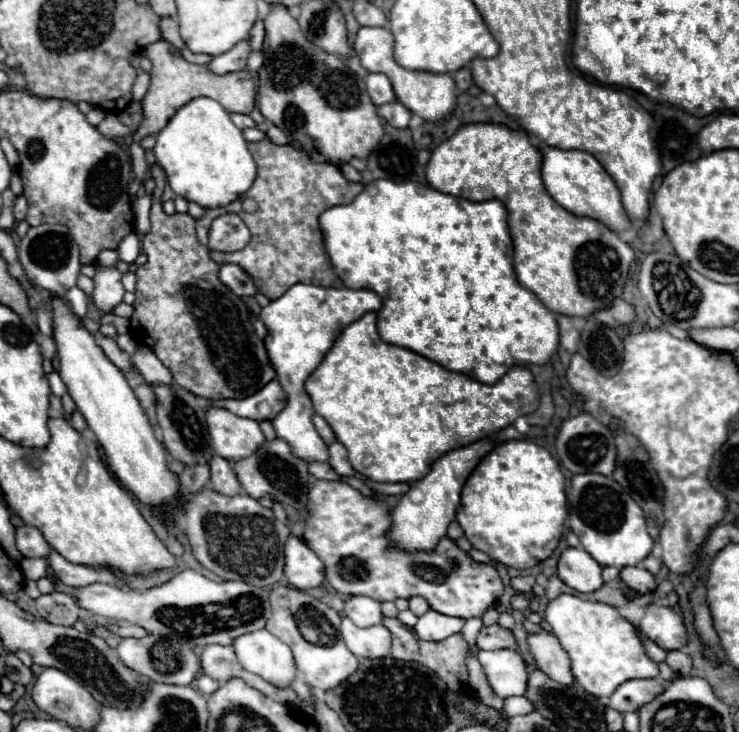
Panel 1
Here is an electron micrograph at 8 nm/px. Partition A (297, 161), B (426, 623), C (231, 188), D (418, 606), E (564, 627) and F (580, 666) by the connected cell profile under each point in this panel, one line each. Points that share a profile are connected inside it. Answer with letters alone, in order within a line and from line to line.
A
B
C
D
E F

